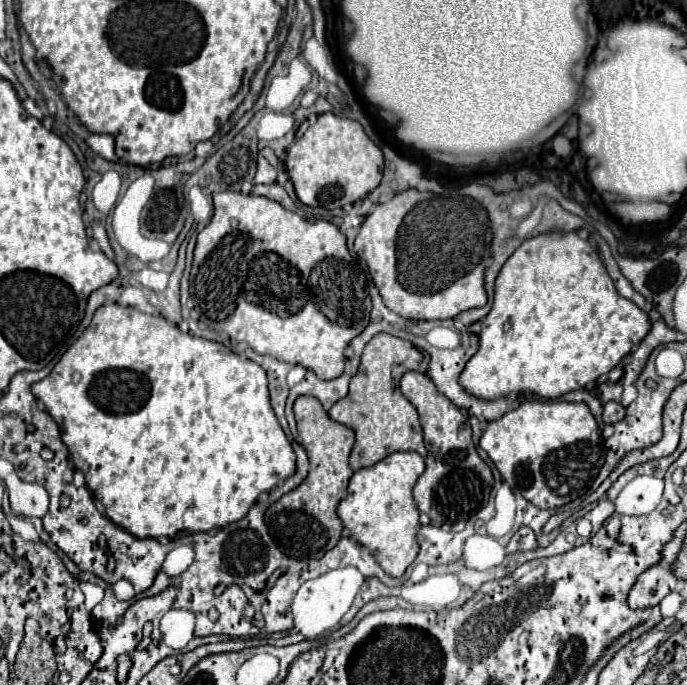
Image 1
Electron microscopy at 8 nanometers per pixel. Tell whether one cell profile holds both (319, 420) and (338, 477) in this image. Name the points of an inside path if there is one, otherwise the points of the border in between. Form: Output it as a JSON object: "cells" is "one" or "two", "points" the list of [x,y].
{"cells":"one","points":[[337,445],[340,476]]}

